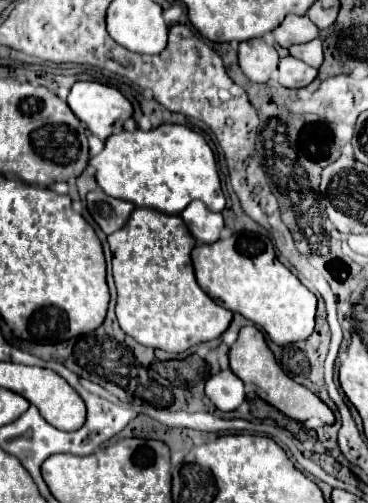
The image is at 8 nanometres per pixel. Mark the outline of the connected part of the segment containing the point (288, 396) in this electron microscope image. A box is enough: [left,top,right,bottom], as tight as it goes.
[229,326,335,424]

